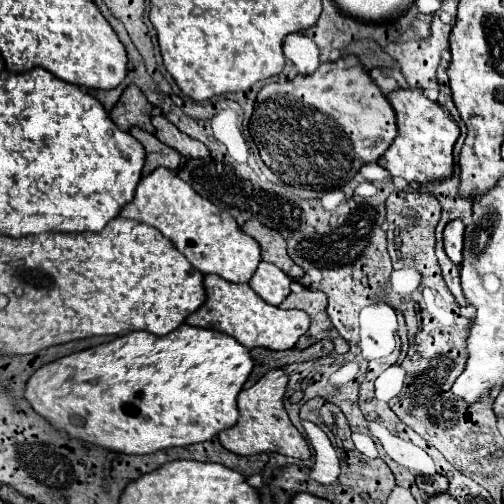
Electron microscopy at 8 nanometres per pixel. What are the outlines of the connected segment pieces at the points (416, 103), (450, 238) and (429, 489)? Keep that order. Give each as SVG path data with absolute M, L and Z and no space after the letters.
M398 88L386 94L386 98L396 112L398 136L380 156L378 164L384 166L394 178L402 178L406 182L448 178L454 168L452 150L460 136L458 124L440 108L440 104L430 102L420 88Z
M450 220L444 228L444 250L448 258L460 266L462 262L462 240L464 240L464 224L462 220Z
M434 474L434 476L418 476L416 478L416 484L428 496L438 496L438 494L448 492L448 478L440 476L440 474Z

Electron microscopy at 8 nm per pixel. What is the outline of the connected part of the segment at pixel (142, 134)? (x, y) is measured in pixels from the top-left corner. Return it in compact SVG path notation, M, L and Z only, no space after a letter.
M130 128L130 134L136 140L140 140L140 144L144 144L144 150L146 150L146 162L144 162L142 176L148 176L158 166L164 166L170 170L178 170L182 166L184 158L176 150L172 150L166 144L162 144L160 140L156 140L156 136L148 134L142 128Z

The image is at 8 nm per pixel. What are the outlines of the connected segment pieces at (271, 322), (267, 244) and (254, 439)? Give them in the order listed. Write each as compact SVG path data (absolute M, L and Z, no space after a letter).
M216 274L204 276L206 302L186 318L186 324L210 328L236 338L246 348L264 346L270 350L288 350L308 330L310 318L300 310L282 310L266 304L248 284L232 284Z
M248 220L248 222L242 226L242 230L244 230L246 234L250 234L250 236L260 244L260 248L262 248L262 260L264 260L264 262L276 264L282 272L286 272L286 274L288 274L290 278L294 278L294 280L300 278L300 276L304 276L302 268L300 268L298 264L294 264L294 262L290 260L290 256L286 254L286 242L284 242L284 238L280 236L280 232L268 228L268 226L264 226L264 224L260 224L258 220Z
M276 368L276 370L268 370L254 386L242 390L238 394L240 418L232 428L218 434L220 444L226 450L230 450L234 454L242 454L242 456L252 456L252 454L260 454L260 452L278 452L278 454L294 456L294 458L302 458L302 460L310 458L310 448L308 448L306 440L292 426L292 422L284 410L284 404L282 404L286 384L288 384L286 372L282 368Z

